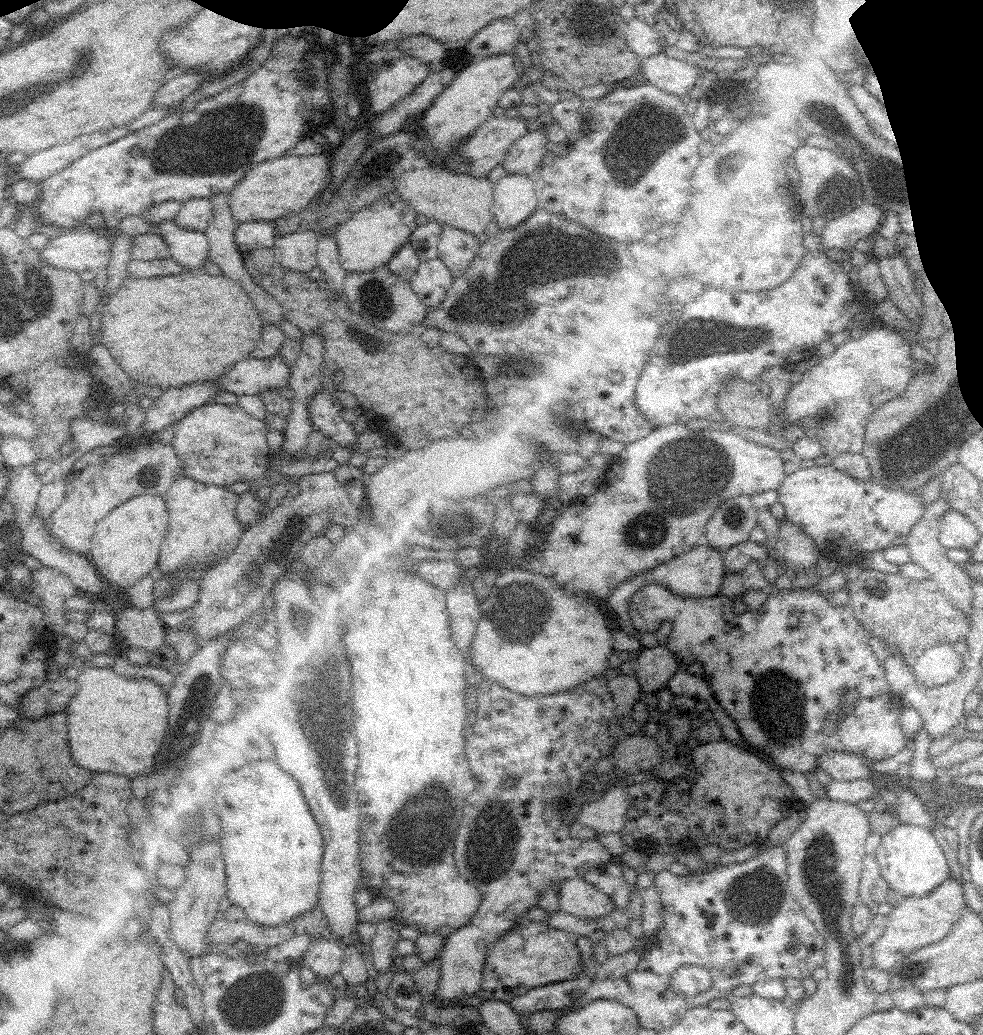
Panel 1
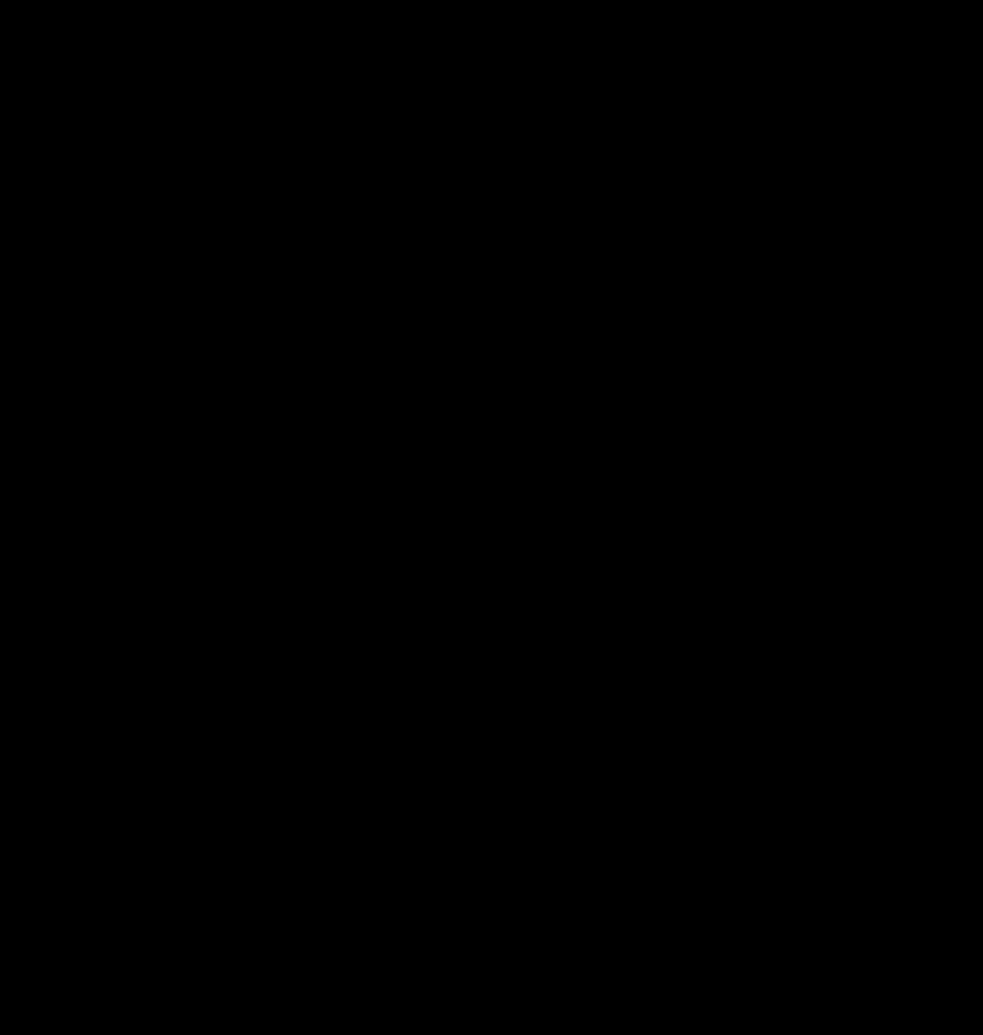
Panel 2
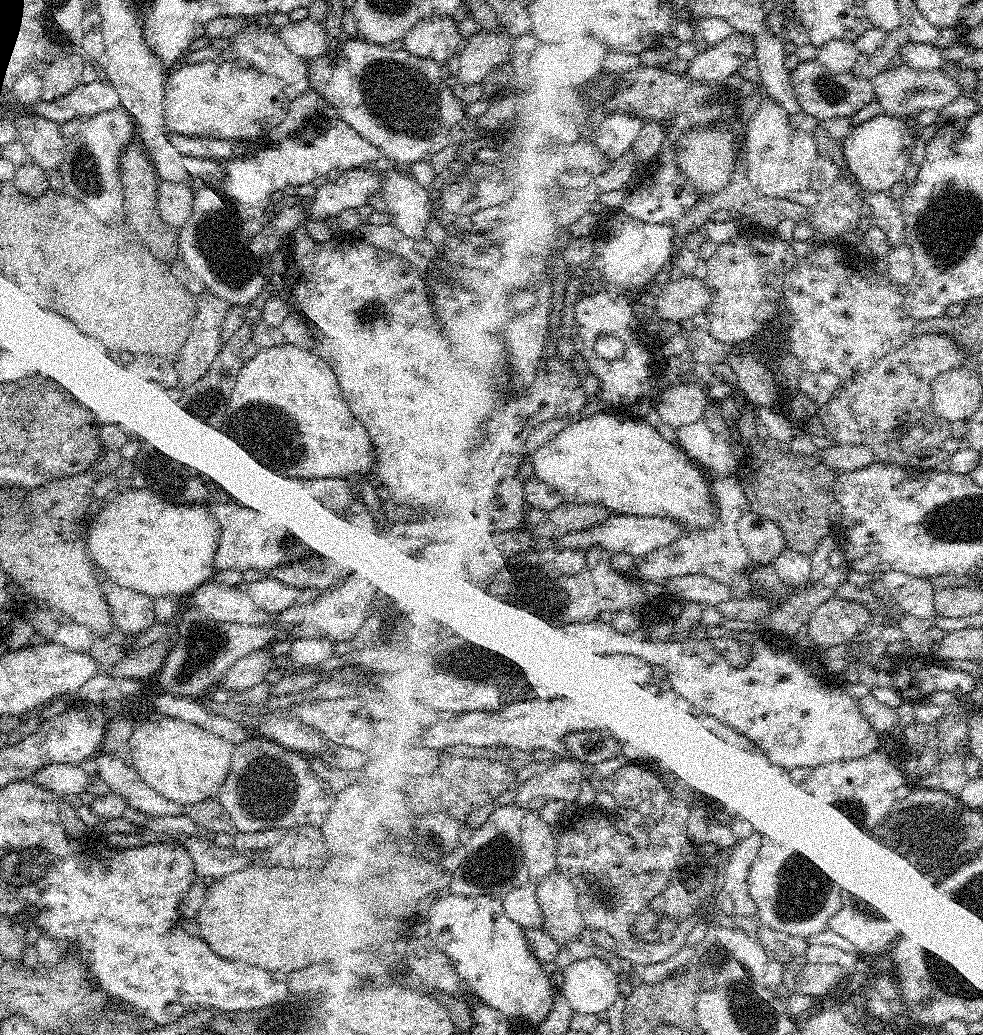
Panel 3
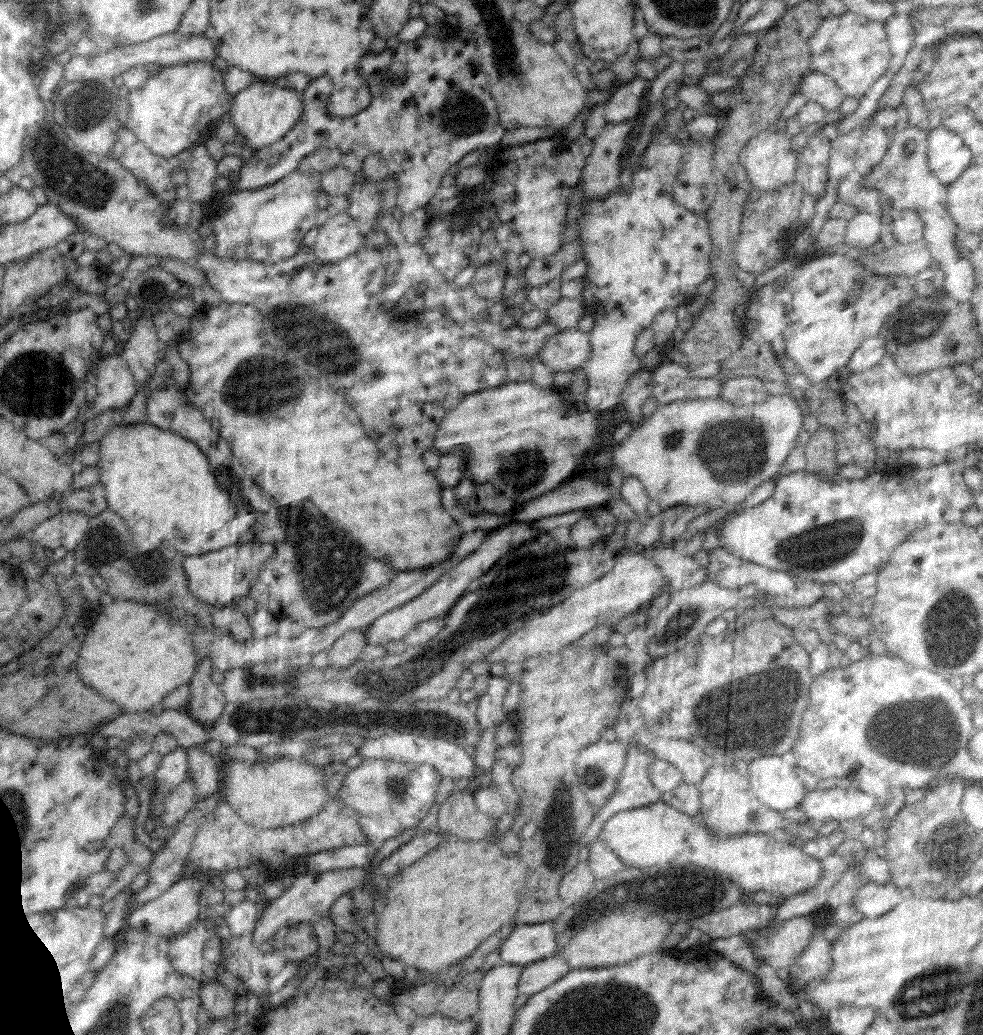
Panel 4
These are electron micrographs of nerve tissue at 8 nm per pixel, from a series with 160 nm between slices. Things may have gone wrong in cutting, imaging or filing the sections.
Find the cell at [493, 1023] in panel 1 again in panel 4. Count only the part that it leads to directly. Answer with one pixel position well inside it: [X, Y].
[201, 171]

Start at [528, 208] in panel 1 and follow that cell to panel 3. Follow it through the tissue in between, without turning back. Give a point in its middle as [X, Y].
[590, 986]

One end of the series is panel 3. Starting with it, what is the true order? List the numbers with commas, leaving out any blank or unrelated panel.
3, 4, 1

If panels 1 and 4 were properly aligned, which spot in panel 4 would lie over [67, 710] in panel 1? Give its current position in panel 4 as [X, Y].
[93, 709]

